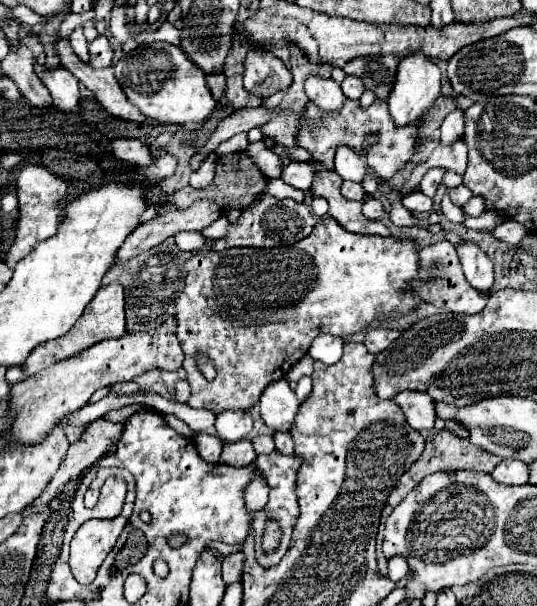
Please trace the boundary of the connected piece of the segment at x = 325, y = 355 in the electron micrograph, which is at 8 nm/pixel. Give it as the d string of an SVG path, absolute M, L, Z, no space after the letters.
M319 335L309 349L309 355L315 361L321 361L325 365L333 365L343 355L343 341L335 335Z

